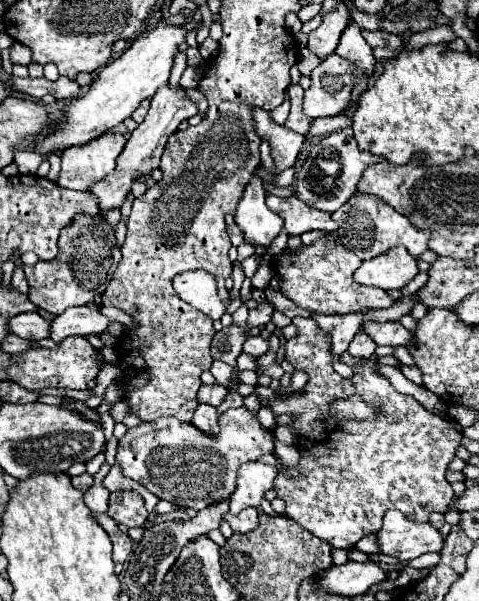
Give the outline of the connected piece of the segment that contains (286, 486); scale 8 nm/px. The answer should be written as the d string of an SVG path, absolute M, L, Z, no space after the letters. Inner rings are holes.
M293 317L293 325L297 327L298 335L287 341L285 355L295 369L303 369L309 373L309 383L305 385L303 395L295 393L287 401L279 401L269 387L257 387L261 401L269 401L275 415L299 413L299 419L293 423L291 429L297 435L295 447L301 451L303 459L297 467L283 469L275 481L277 495L287 503L285 515L319 539L325 539L331 547L351 549L361 537L377 533L381 529L383 515L389 509L399 509L401 513L417 521L429 521L429 515L435 511L445 513L453 499L453 489L445 479L445 471L457 449L461 447L463 435L455 431L449 421L443 421L441 417L423 409L411 395L397 393L393 385L377 373L375 357L363 359L361 365L353 367L355 375L351 379L343 379L335 373L331 363L331 339L319 330L317 323L311 317ZM355 393L365 397L369 403L383 405L381 415L377 415L375 421L331 419L331 415L327 413L327 403L331 399Z

